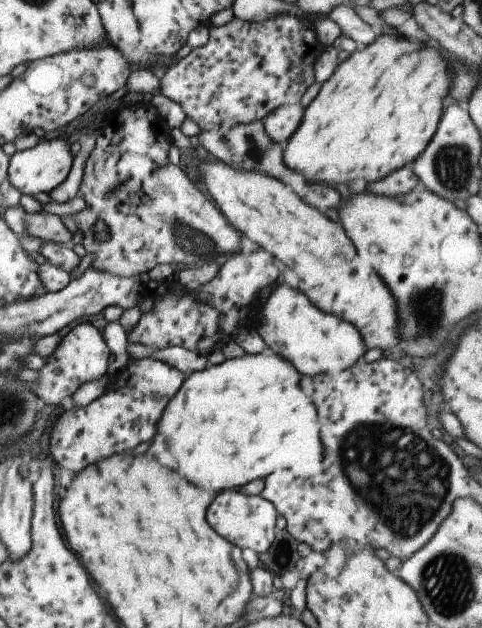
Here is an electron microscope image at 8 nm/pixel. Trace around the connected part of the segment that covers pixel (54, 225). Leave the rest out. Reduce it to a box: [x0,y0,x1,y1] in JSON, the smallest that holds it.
[25,213,73,244]

